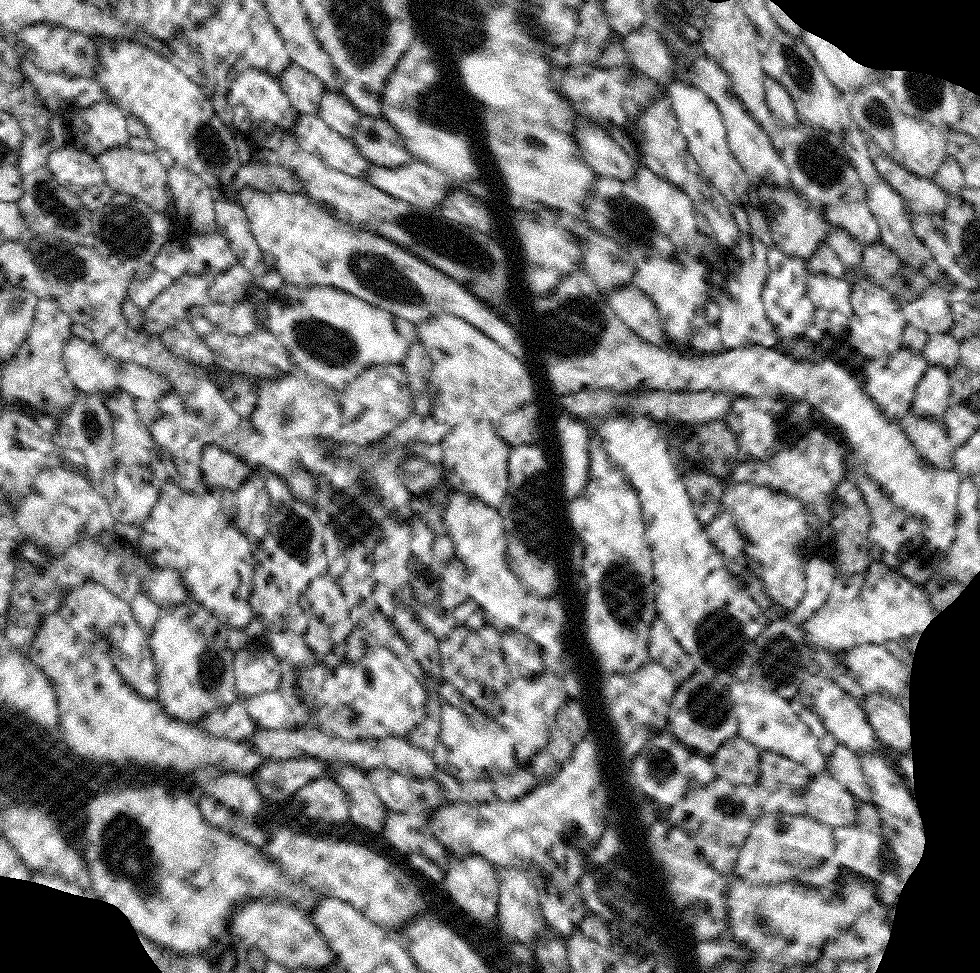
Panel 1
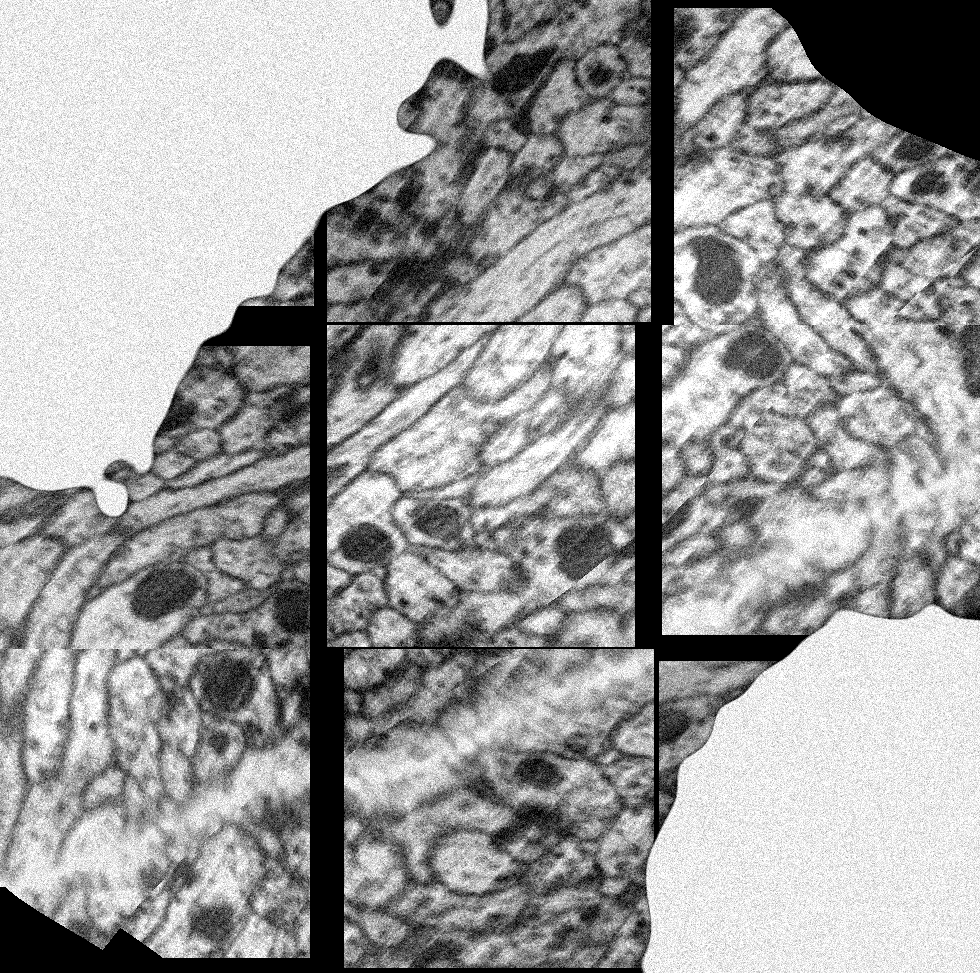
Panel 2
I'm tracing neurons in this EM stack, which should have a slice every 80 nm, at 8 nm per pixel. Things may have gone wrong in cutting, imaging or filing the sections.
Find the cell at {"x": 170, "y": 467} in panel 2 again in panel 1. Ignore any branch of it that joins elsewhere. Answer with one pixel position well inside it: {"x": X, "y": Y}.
{"x": 336, "y": 111}

